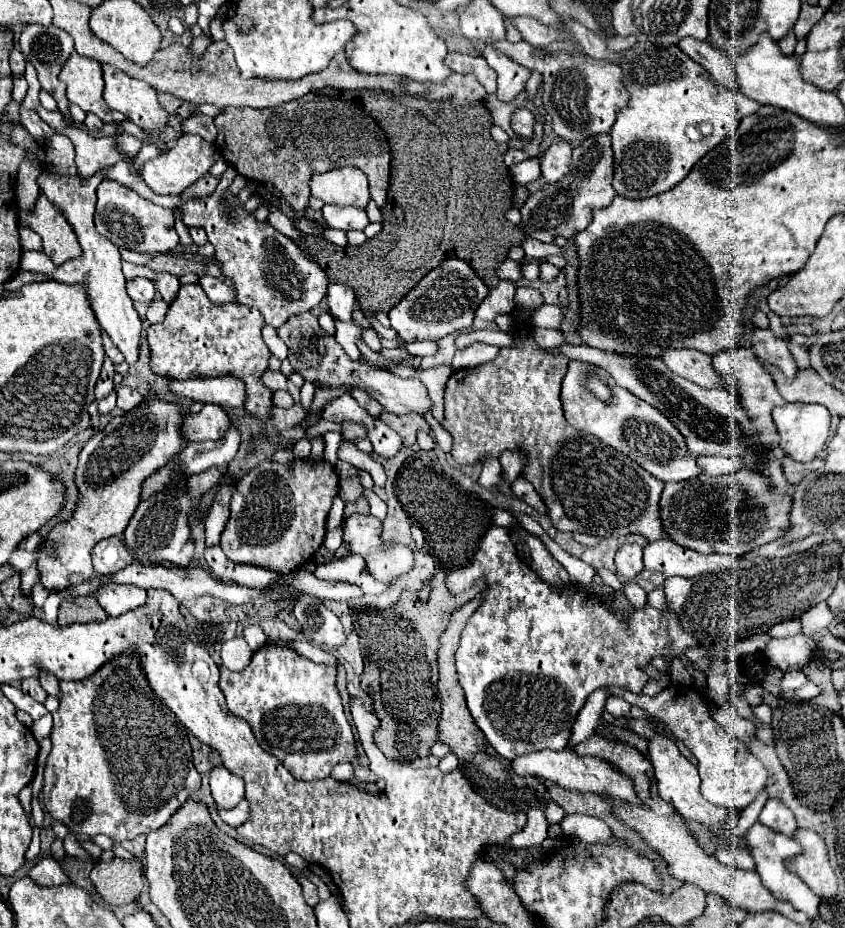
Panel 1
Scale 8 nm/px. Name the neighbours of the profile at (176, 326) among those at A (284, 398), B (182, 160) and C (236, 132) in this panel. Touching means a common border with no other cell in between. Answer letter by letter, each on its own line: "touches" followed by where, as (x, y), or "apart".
A: touches (271, 400)
B: apart
C: apart

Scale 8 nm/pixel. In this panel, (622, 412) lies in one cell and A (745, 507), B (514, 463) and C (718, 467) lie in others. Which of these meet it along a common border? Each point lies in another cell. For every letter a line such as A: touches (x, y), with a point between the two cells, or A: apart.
A: touches (682, 480)
B: apart
C: touches (699, 465)

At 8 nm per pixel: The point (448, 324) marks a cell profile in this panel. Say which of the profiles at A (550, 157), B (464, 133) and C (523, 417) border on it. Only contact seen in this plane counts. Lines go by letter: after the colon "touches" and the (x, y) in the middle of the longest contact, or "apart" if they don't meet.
A: apart
B: touches (438, 265)
C: apart

